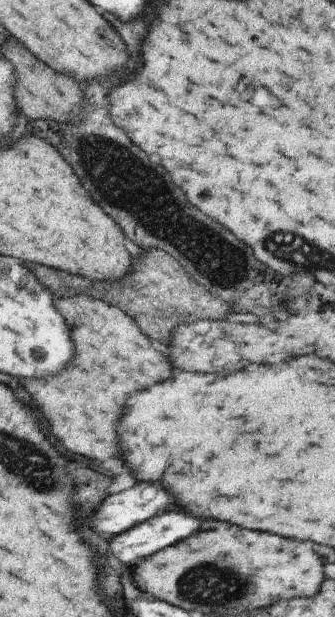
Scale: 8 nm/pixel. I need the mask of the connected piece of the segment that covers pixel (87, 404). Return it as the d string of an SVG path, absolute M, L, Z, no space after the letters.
M76 293L76 295L72 295L72 297L54 296L52 303L54 303L54 309L62 315L62 319L70 325L70 335L74 337L74 349L78 349L78 353L74 353L74 365L70 365L70 369L64 369L62 375L58 375L58 377L48 377L46 381L26 381L24 389L30 393L30 397L32 397L32 393L34 393L34 401L36 401L36 405L40 407L44 419L46 419L46 421L50 419L50 433L52 433L62 445L64 445L64 439L66 439L66 449L68 449L68 451L80 453L80 455L84 455L86 459L98 459L98 461L106 461L106 459L110 459L110 457L118 457L118 455L120 455L120 447L118 447L118 435L116 435L116 421L122 417L122 409L124 409L126 397L128 397L130 393L134 393L134 391L142 391L142 389L150 387L150 385L154 385L154 383L160 383L160 381L164 381L164 379L170 379L170 377L172 377L170 359L168 359L166 355L162 355L160 351L156 351L156 349L152 347L150 339L138 329L138 326L132 321L132 318L128 317L121 309L113 305L104 303L96 298L91 298L82 293Z

